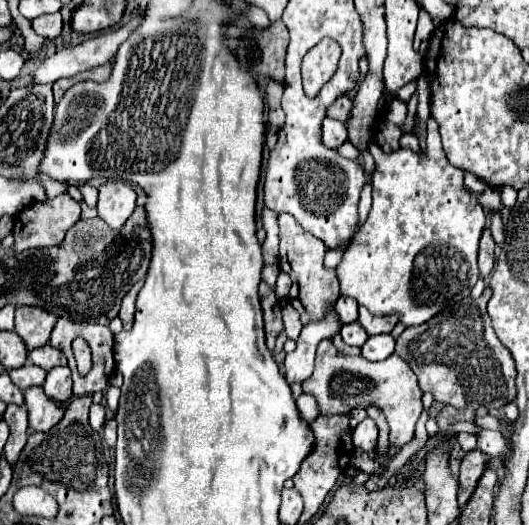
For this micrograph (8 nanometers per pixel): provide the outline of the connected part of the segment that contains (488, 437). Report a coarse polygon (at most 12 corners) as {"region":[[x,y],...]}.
{"region":[[481,430],[481,452],[505,462],[511,444],[501,432]]}

